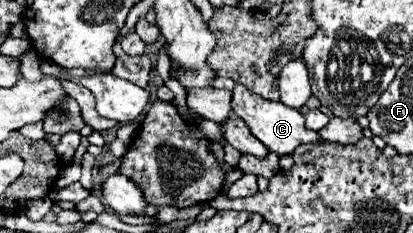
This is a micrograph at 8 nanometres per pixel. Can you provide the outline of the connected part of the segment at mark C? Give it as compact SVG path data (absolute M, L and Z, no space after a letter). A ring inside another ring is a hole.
M236 85L234 91L232 91L232 109L234 113L246 121L246 125L250 127L252 135L256 139L260 139L268 151L272 153L278 153L278 155L290 155L294 153L294 149L302 143L320 143L320 135L316 131L310 131L306 129L304 125L304 113L298 111L298 109L292 109L280 101L268 101L268 99L262 99L260 95L256 93L250 93L244 85Z

